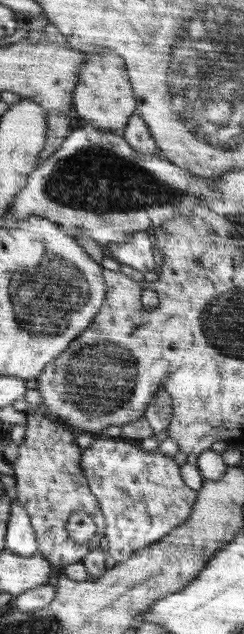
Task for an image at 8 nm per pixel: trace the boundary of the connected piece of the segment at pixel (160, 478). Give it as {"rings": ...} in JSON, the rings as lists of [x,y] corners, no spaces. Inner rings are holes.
{"rings":[[[124,437],[97,439],[83,453],[82,467],[89,482],[89,488],[97,497],[102,513],[106,516],[108,550],[105,554],[117,563],[124,563],[130,557],[134,557],[134,553],[157,544],[157,541],[164,539],[192,515],[197,501],[197,491],[190,489],[182,481],[178,465],[174,463],[172,456],[166,456],[159,450],[149,452],[142,450],[140,446],[134,447],[132,443],[126,443]]]}

